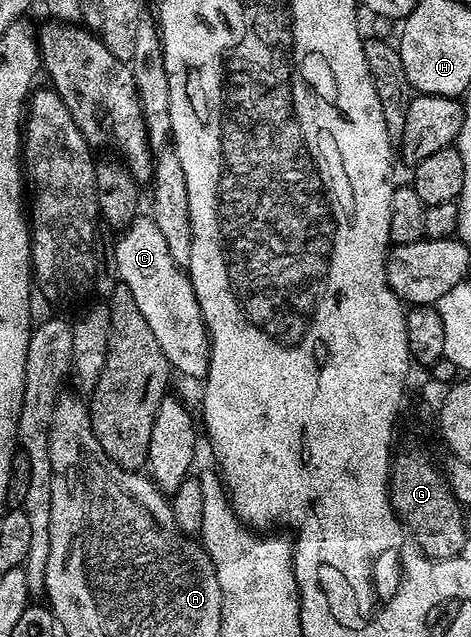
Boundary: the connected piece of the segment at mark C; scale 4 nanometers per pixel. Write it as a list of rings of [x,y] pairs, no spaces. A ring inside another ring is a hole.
[[[140,214],[131,220],[128,227],[119,233],[114,240],[116,261],[118,262],[119,283],[124,284],[130,294],[134,294],[134,303],[142,310],[142,318],[150,325],[158,346],[162,346],[162,354],[166,354],[169,369],[181,372],[184,376],[203,378],[208,374],[208,332],[204,329],[204,319],[194,294],[194,286],[188,280],[188,273],[183,267],[177,266],[170,258],[170,246],[166,246],[166,238],[158,230],[151,215]]]

